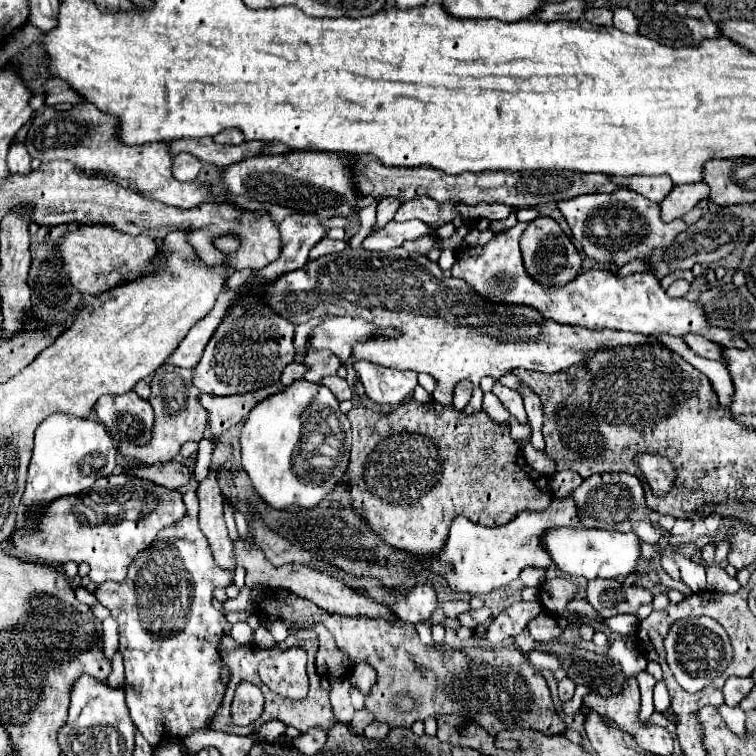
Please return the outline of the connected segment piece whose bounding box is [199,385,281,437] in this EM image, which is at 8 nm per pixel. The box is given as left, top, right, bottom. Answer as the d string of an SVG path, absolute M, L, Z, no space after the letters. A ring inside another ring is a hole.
M263 387L259 391L243 393L243 395L199 395L199 403L207 411L207 427L213 437L219 437L223 431L247 419L249 411L269 395L277 393L281 387Z

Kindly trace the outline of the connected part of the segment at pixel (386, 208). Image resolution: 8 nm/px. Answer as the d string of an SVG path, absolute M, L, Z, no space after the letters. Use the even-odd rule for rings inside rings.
M381 199L379 205L377 205L377 221L375 221L371 233L375 233L375 229L379 229L379 227L385 227L385 223L389 223L393 219L399 205L401 203L397 203L395 199Z

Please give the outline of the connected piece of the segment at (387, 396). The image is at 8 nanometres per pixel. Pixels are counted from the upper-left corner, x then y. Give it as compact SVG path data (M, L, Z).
M353 359L351 367L359 375L365 387L365 395L371 397L375 403L399 405L417 387L417 373L413 371L387 369L375 363L367 363L363 359Z

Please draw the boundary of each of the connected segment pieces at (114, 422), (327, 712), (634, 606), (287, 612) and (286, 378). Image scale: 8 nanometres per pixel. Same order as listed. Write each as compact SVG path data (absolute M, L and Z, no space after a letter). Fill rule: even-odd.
M135 391L123 393L123 395L105 395L95 405L95 415L99 421L107 427L107 433L119 443L127 441L133 445L145 445L147 437L151 437L151 425L153 425L153 409L149 401L141 399Z
M309 665L309 681L311 681L309 695L307 695L307 699L303 699L303 701L291 701L291 699L283 699L283 697L275 695L271 689L263 687L263 683L261 683L261 679L259 679L259 675L257 675L255 671L253 671L253 673L249 673L249 675L247 675L247 679L249 679L251 683L255 683L255 685L263 691L263 697L265 697L265 707L263 707L261 717L259 717L255 723L251 723L249 727L239 727L239 729L235 729L235 733L239 733L239 735L255 733L255 729L257 729L263 721L271 721L271 719L279 719L279 721L283 721L285 725L291 725L291 727L299 729L301 733L305 733L309 727L317 727L317 725L319 725L319 727L333 727L335 719L333 719L333 715L331 715L329 695L321 689L321 685L319 685L319 679L317 679L317 675L315 675L313 665Z
M593 579L587 585L587 599L603 617L619 613L637 613L653 597L649 589L639 585L625 585L617 579Z
M283 589L277 591L277 601L275 591L267 595L263 615L275 615L275 607L277 615L281 615L287 625L303 621L325 625L333 633L337 647L345 651L353 663L367 661L377 671L377 683L371 687L365 707L375 715L377 721L383 721L389 727L411 727L413 721L425 721L429 715L437 717L441 713L467 711L493 737L507 727L531 727L545 735L563 735L567 729L565 721L553 707L545 679L537 669L531 667L525 653L519 649L453 649L447 645L427 647L419 641L419 635L411 623L333 615L323 611L319 605ZM399 693L411 693L411 697L421 699L421 703L409 713L397 713L391 699Z
M295 361L295 363L289 363L289 365L285 367L283 375L281 375L281 383L283 383L283 385L291 385L293 381L301 379L303 373L305 373L305 365L303 365L303 363L297 363L297 361Z

